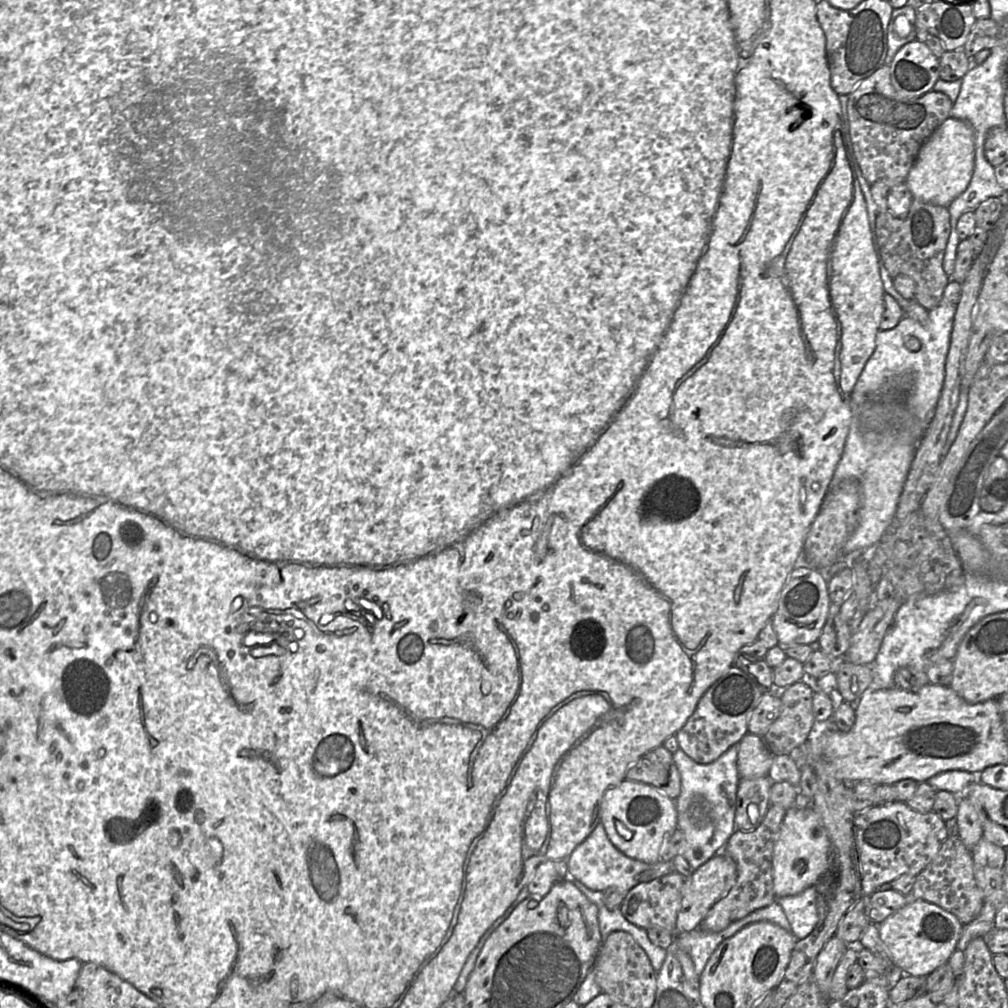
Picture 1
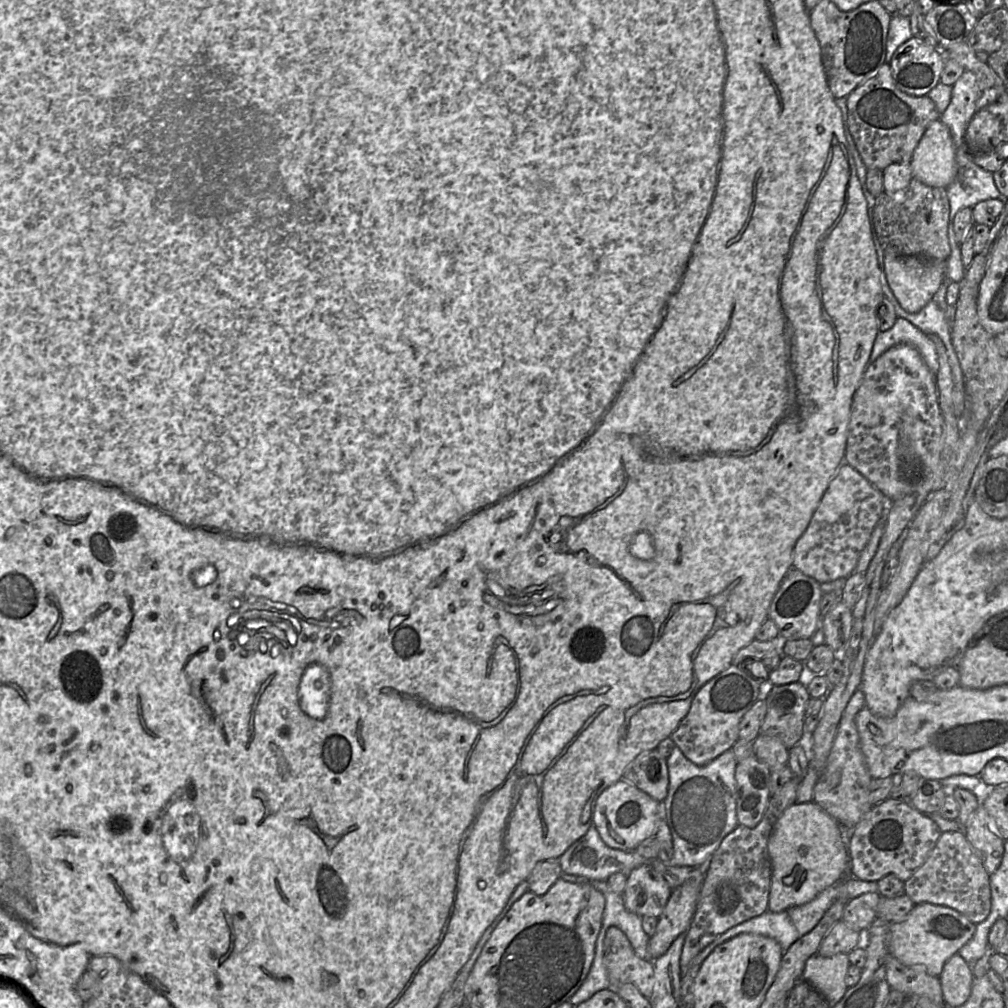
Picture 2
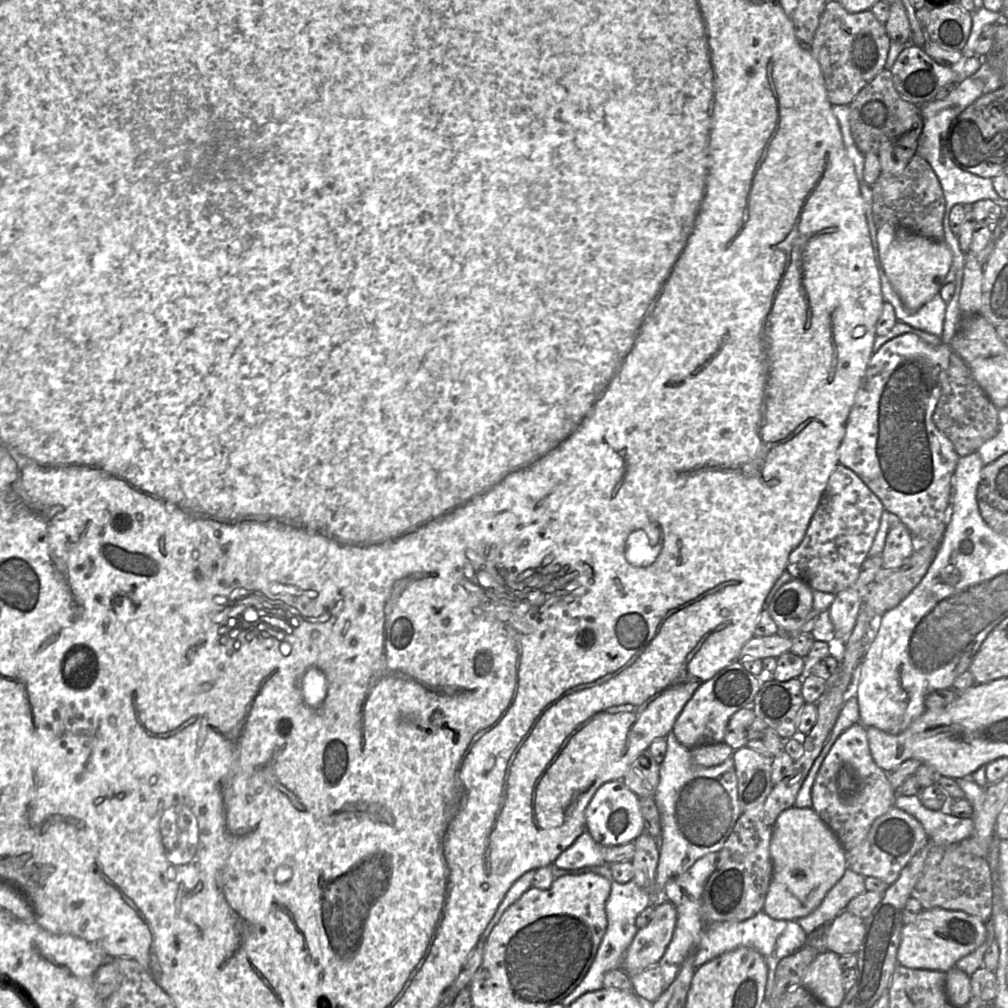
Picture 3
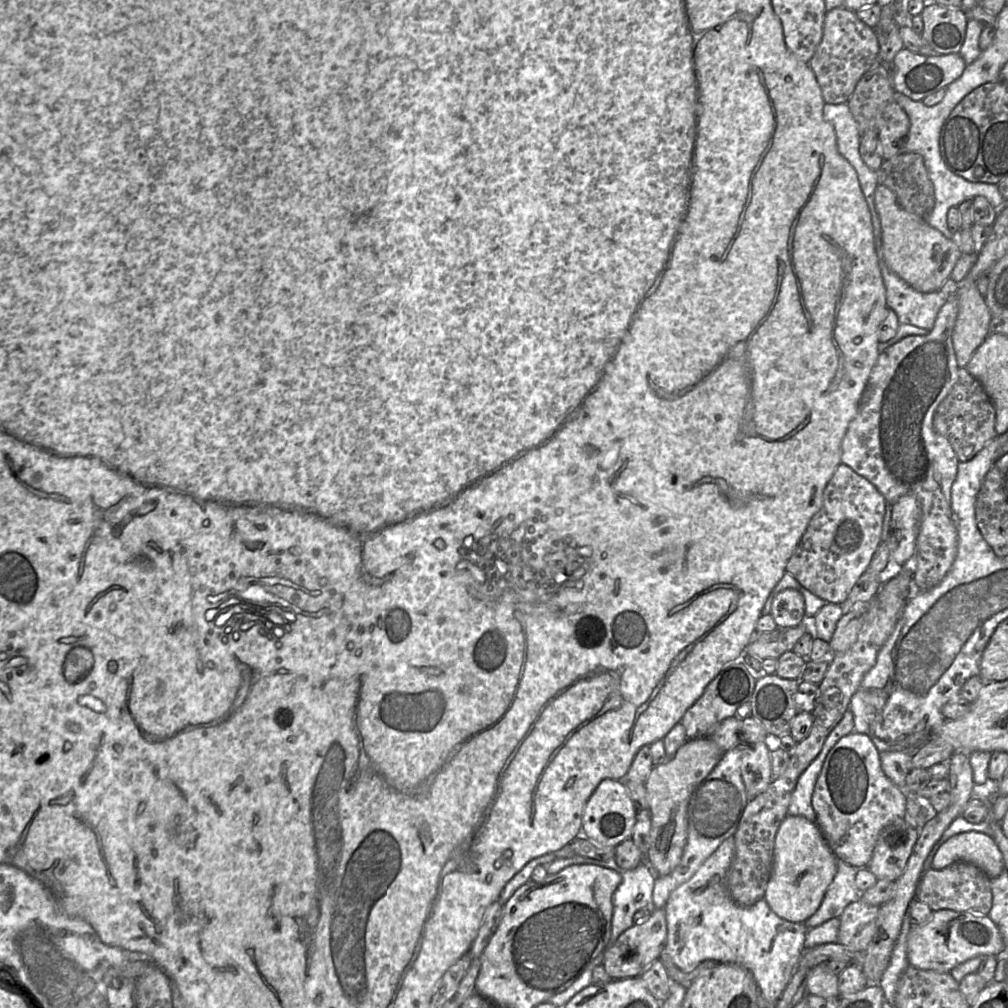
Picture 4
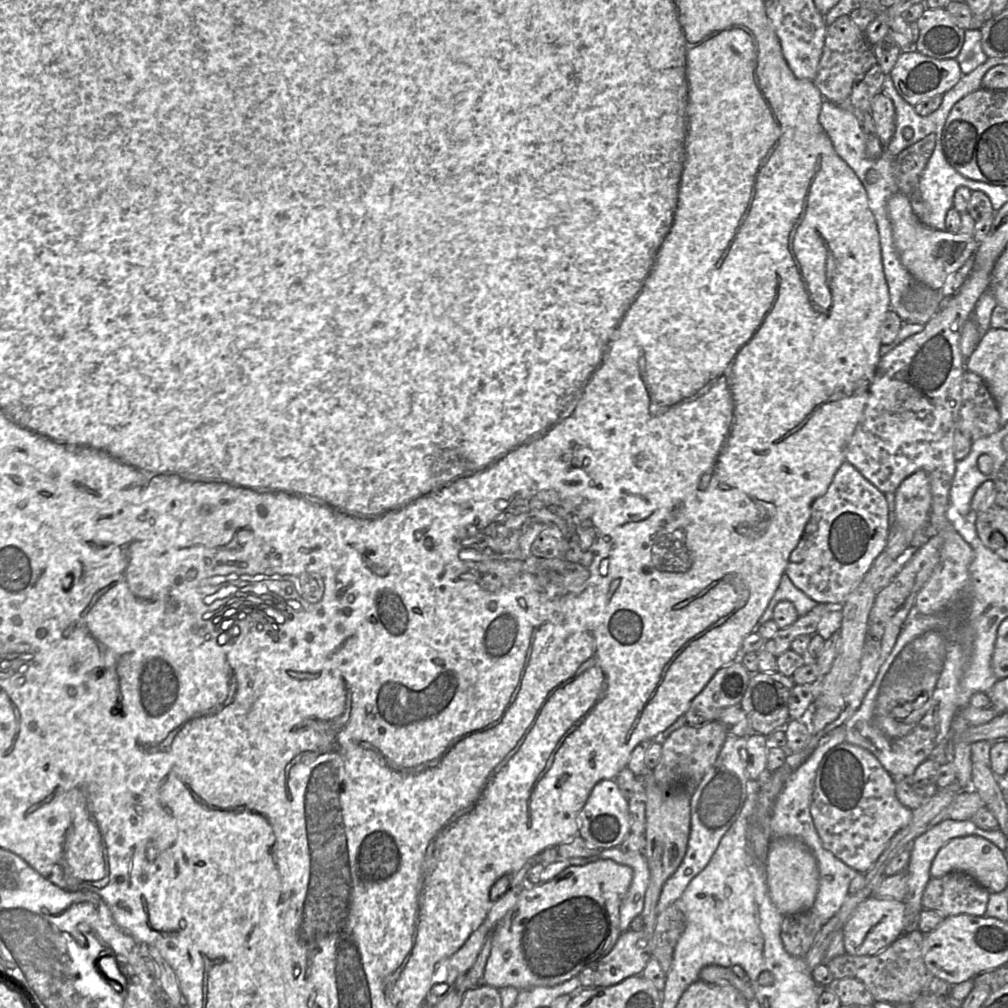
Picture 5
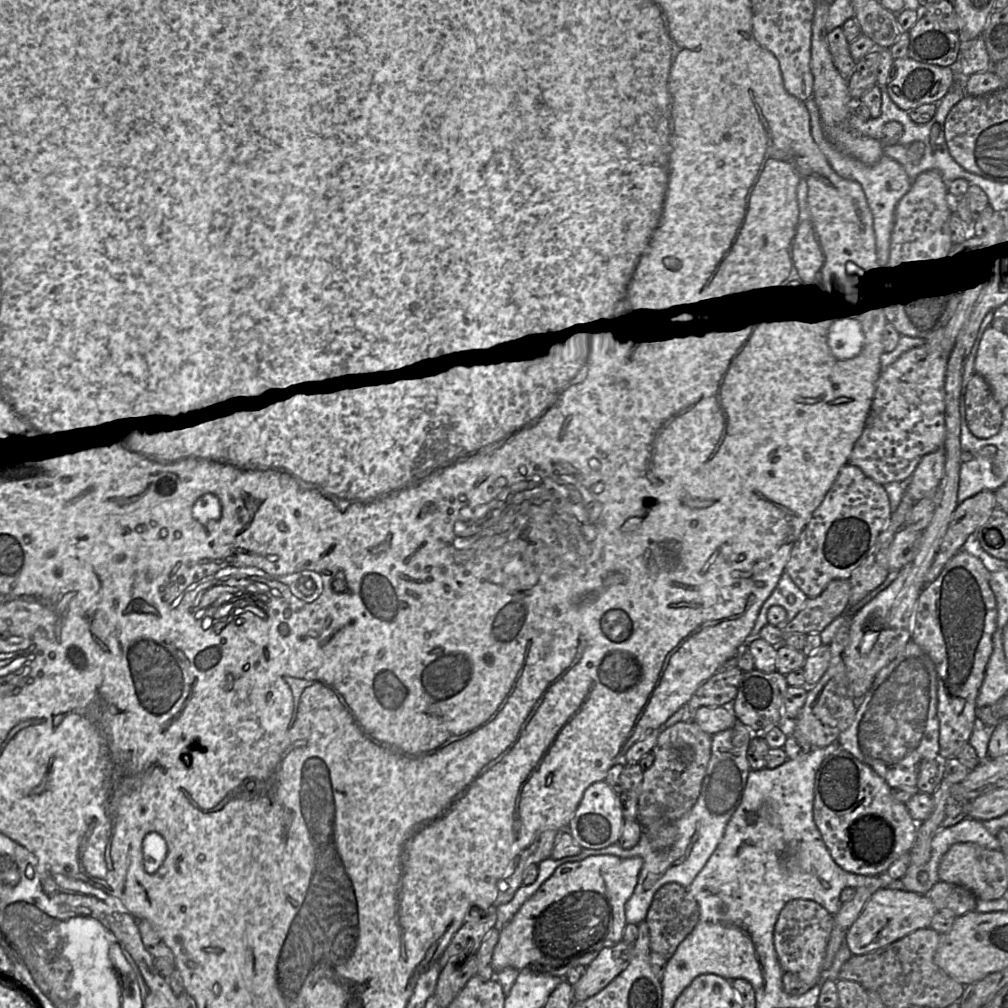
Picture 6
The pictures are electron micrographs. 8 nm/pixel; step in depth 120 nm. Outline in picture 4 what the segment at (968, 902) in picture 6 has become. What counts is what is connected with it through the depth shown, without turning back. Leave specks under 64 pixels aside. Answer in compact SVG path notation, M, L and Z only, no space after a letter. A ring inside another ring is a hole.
M965 861L954 862L939 870L930 867L920 879L916 899L927 904L932 911L949 909L988 915L992 906L991 880L982 869Z

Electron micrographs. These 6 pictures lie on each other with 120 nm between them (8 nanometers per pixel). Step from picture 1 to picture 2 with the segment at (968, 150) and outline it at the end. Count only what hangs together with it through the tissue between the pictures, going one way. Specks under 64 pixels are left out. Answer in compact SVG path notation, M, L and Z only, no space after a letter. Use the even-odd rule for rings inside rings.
M939 119L932 121L912 159L913 177L930 187L946 189L956 178L956 149L949 128Z

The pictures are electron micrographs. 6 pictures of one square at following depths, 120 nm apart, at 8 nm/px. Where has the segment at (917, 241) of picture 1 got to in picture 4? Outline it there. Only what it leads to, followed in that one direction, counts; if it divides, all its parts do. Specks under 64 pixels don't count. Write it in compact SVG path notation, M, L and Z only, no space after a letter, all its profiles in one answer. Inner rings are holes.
M920 154L896 155L884 160L876 172L878 183L896 195L898 204L904 210L926 220L935 206L935 194Z

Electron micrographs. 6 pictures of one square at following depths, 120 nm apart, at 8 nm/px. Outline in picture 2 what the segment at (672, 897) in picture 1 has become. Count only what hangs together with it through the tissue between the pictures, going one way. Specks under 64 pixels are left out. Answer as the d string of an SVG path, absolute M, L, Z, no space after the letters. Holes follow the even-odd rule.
M650 864L641 865L631 871L623 892L626 909L643 916L659 918L662 914L672 888Z

